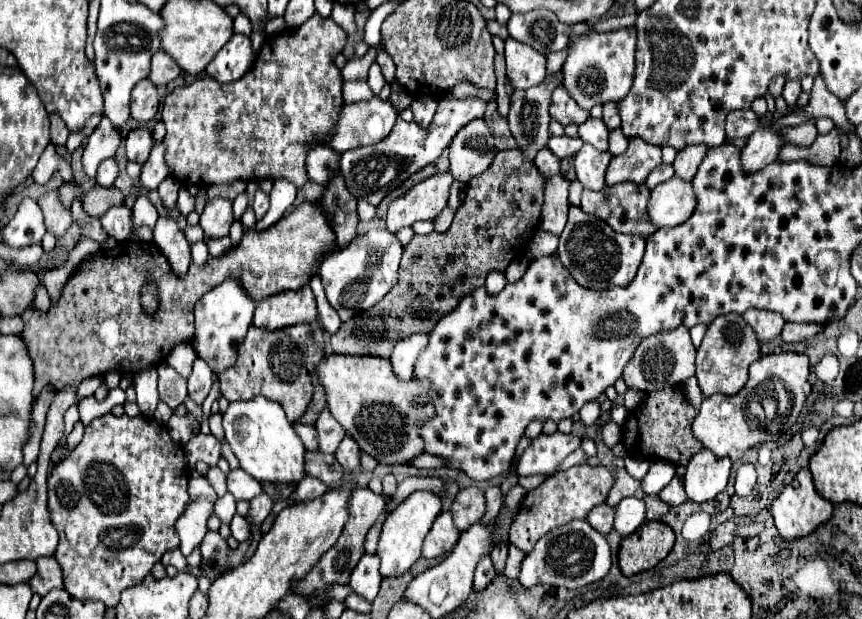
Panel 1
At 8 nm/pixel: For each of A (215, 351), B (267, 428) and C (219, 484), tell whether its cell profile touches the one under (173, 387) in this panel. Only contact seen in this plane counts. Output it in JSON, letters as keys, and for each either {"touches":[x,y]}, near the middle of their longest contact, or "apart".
{"A":"apart","B":"apart","C":"apart"}

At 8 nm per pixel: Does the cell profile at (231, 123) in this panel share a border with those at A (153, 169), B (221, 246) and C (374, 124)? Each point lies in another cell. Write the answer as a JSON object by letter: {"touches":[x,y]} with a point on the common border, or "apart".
{"A":{"touches":[165,159]},"B":"apart","C":{"touches":[335,126]}}

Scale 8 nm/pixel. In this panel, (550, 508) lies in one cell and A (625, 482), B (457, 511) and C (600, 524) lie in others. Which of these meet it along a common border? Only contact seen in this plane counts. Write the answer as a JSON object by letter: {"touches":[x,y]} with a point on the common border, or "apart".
{"A":{"touches":[610,489]},"B":"apart","C":{"touches":[593,508]}}

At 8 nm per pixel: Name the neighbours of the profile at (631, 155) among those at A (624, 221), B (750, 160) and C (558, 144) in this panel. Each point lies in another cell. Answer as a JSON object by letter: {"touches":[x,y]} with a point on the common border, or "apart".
{"A":{"touches":[626,182]},"B":"apart","C":"apart"}

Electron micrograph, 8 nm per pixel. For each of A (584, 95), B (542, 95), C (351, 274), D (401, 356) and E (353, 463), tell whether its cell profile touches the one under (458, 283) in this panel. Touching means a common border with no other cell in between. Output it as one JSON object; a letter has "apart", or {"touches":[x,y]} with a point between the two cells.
{"A":"apart","B":{"touches":[523,156]},"C":{"touches":[387,292]},"D":{"touches":[405,338]},"E":"apart"}

